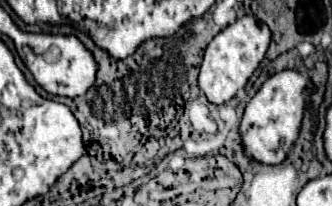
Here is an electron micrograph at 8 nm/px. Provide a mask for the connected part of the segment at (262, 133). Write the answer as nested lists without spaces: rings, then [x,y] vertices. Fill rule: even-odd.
[[[284,69],[272,75],[268,81],[264,81],[260,91],[250,99],[240,123],[240,133],[246,153],[250,153],[256,161],[276,165],[288,157],[302,129],[306,113],[304,89],[308,85],[312,85],[312,81],[306,75],[302,75],[296,69]]]

